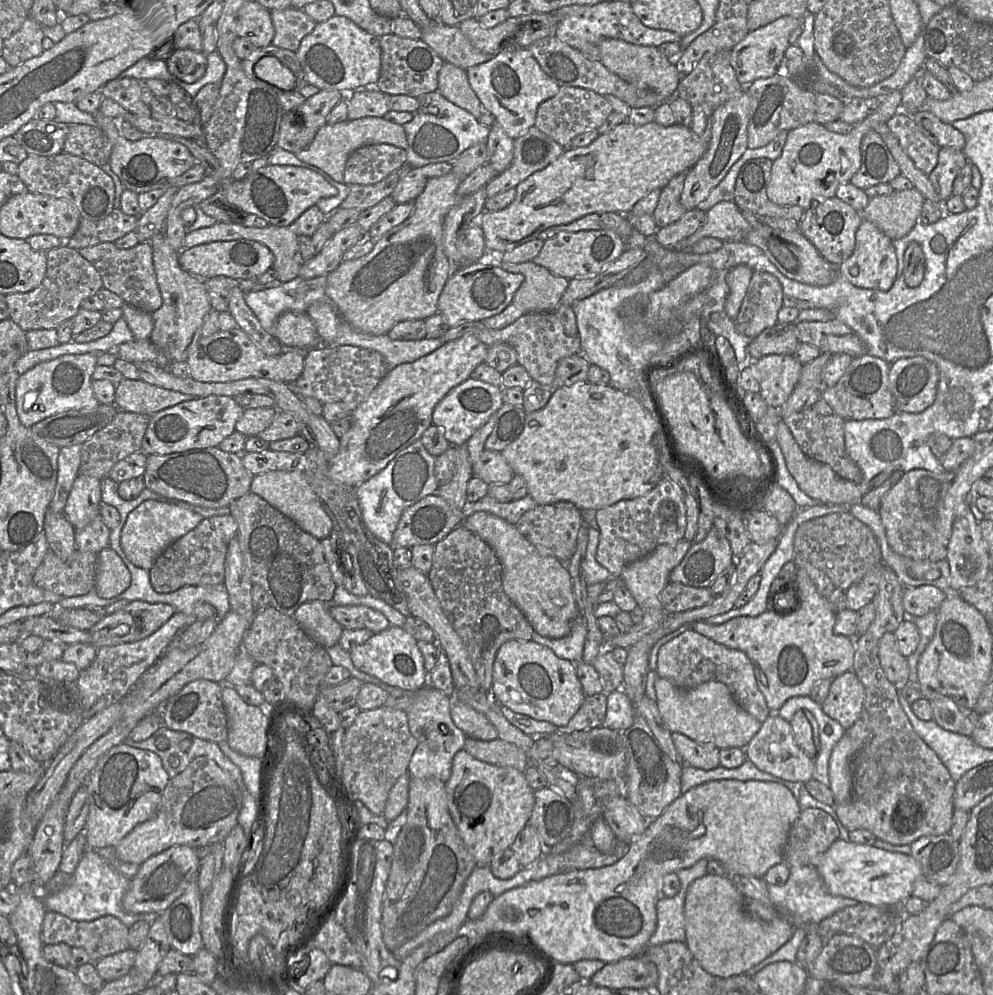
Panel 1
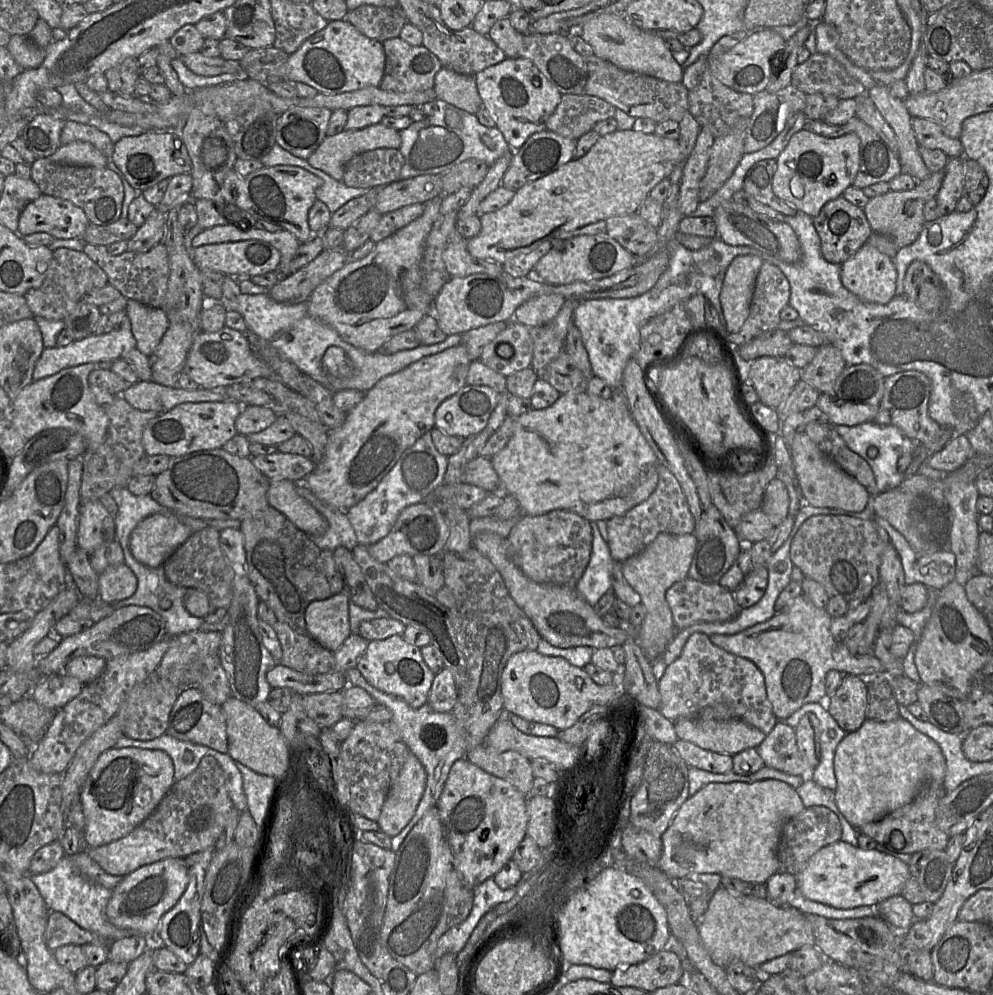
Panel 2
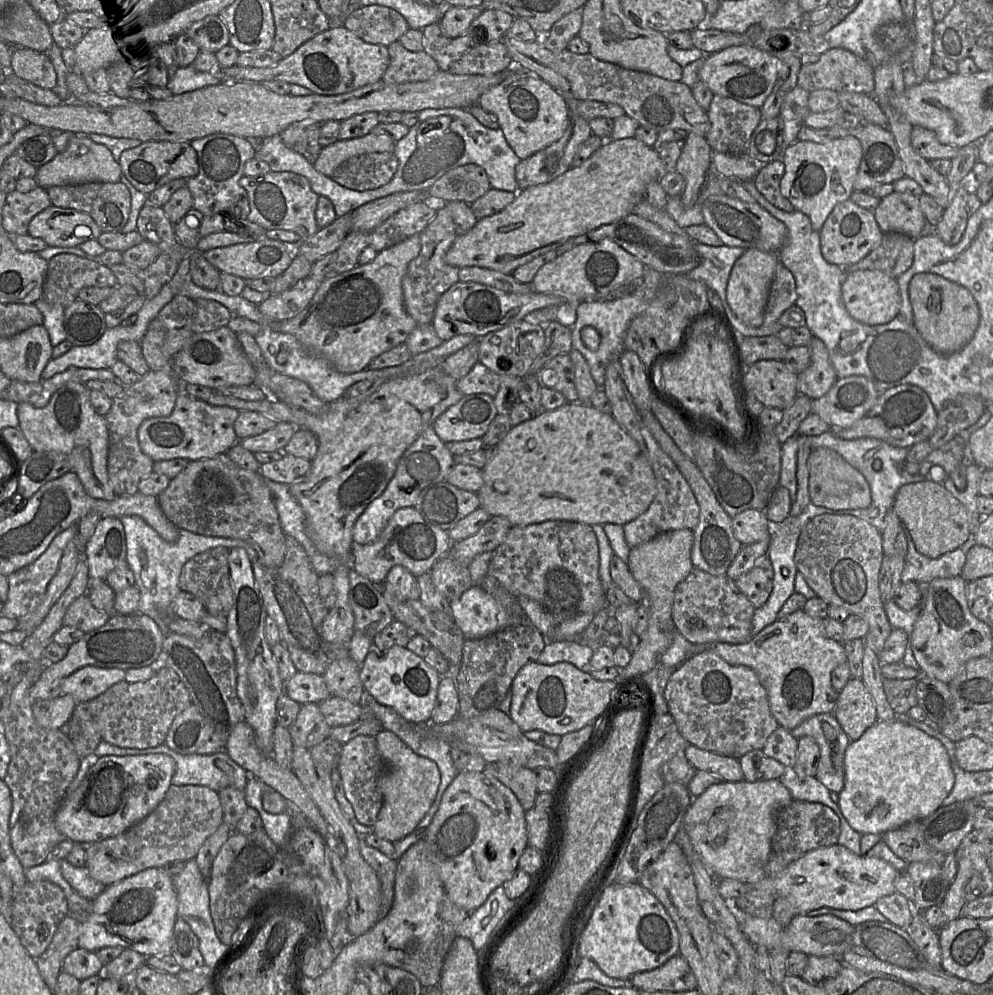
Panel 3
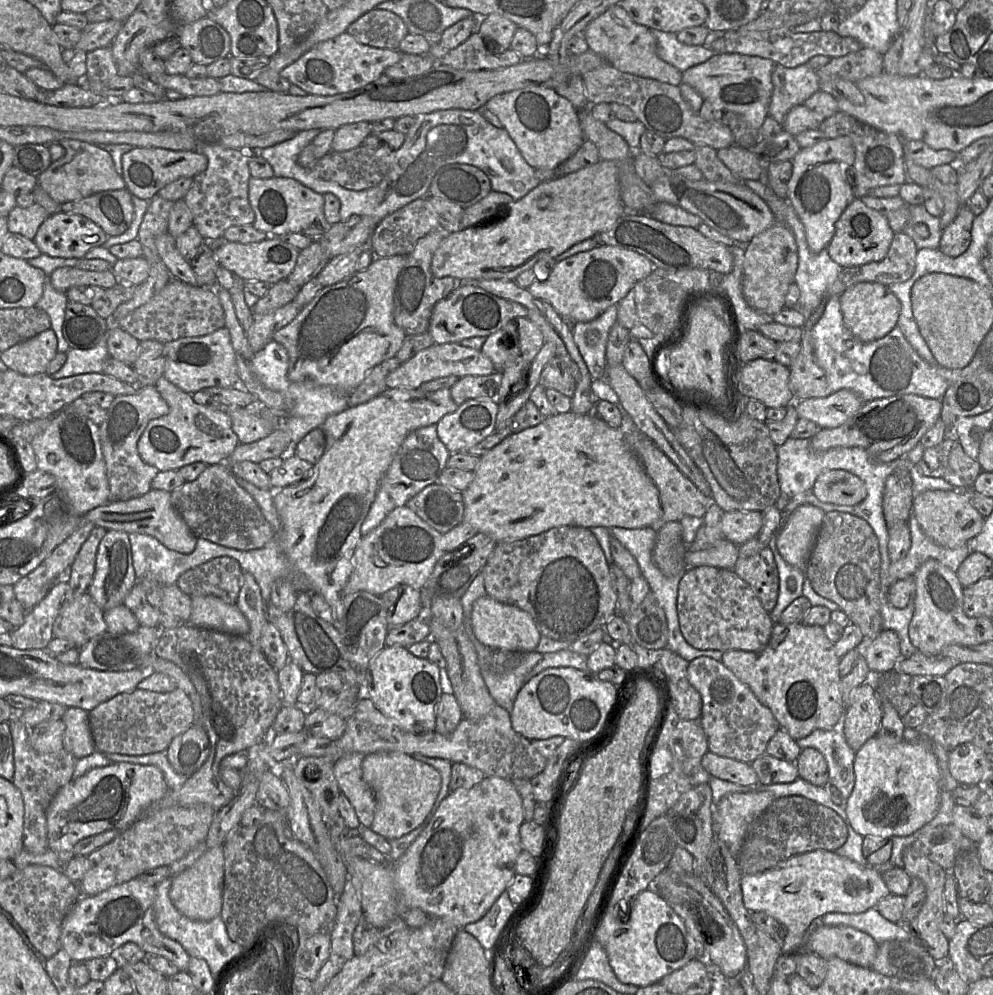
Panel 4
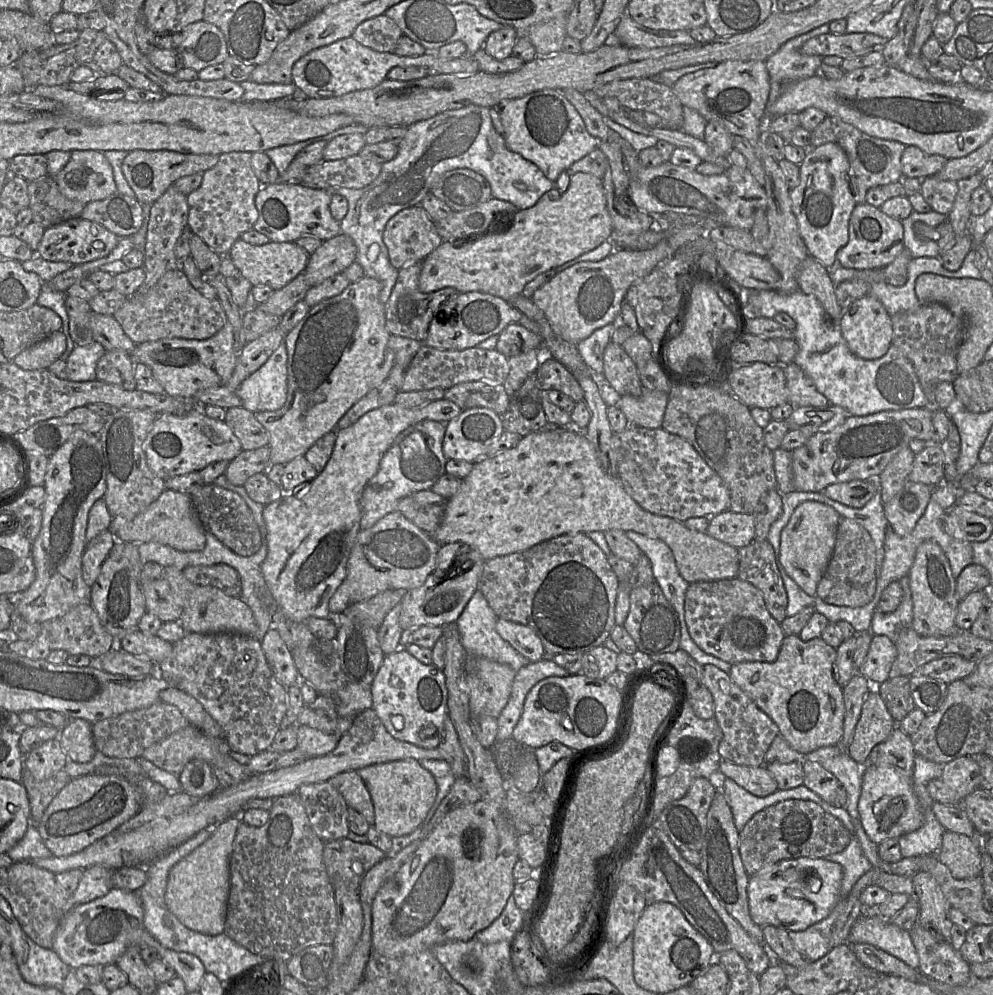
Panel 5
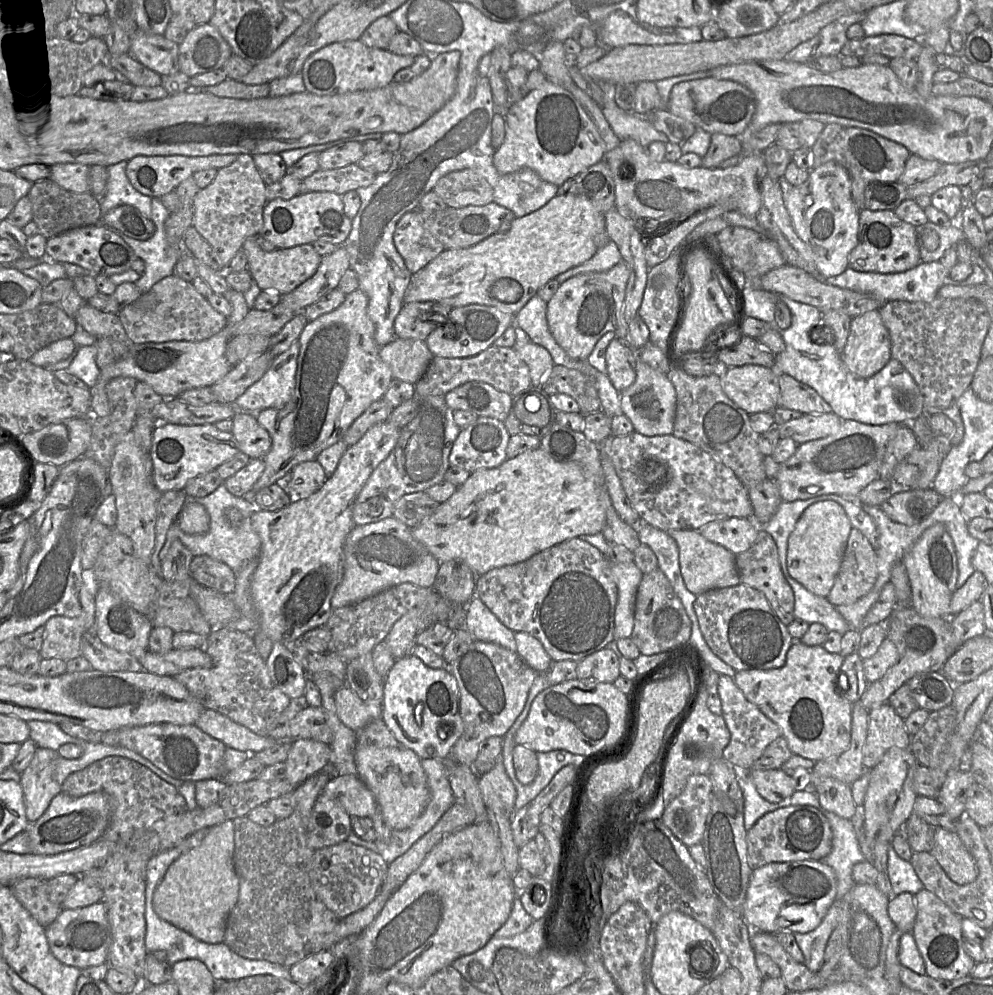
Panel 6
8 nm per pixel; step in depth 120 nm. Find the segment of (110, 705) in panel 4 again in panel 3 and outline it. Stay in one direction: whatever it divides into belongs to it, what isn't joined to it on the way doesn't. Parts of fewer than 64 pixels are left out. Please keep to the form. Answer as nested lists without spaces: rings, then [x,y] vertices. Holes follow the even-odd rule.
[[[168,666],[143,682],[119,682],[89,701],[101,738],[121,748],[146,749],[165,743],[174,719],[192,704],[190,694],[179,675]]]

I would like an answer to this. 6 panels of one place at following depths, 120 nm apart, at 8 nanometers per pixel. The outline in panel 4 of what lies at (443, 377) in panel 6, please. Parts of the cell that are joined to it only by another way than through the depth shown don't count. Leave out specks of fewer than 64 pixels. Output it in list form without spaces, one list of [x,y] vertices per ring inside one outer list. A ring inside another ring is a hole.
[[[459,343],[433,344],[432,346],[419,351],[411,359],[402,363],[396,370],[386,378],[387,388],[417,389],[423,383],[434,379],[457,376],[487,376],[496,371],[493,362],[483,355],[480,350],[464,347]]]

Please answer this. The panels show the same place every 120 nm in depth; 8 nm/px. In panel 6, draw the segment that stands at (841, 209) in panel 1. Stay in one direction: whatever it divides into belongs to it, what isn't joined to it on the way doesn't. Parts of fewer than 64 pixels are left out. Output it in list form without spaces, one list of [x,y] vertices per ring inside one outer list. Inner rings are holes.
[[[859,211],[858,243],[850,252],[848,267],[859,272],[900,273],[921,262],[916,227],[901,220],[894,211]]]

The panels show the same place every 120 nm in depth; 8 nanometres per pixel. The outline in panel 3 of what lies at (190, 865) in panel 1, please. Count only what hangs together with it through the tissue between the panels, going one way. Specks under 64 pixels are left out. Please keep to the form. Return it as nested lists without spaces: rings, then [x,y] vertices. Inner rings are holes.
[[[148,868],[108,886],[92,900],[87,917],[79,922],[79,948],[96,952],[104,947],[132,949],[145,957],[171,954],[178,897],[173,877],[162,868]]]

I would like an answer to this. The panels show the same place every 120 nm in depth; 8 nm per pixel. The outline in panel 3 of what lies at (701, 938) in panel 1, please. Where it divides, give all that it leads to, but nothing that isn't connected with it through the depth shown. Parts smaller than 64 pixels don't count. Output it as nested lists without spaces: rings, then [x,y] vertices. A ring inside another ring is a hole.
[[[736,899],[725,900],[750,943],[755,947],[762,946],[769,952],[782,948],[789,952],[802,952],[807,956],[840,958],[852,945],[854,926],[833,915],[796,914],[787,926],[782,927],[773,917],[759,918],[742,911],[735,903]]]

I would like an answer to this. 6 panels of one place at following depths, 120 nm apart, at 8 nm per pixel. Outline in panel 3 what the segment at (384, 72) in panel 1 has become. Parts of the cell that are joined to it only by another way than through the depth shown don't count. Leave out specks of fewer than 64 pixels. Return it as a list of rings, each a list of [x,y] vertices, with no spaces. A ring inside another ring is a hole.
[[[399,40],[391,43],[387,48],[389,66],[382,77],[386,83],[427,81],[440,70],[435,60],[424,50],[411,52]]]

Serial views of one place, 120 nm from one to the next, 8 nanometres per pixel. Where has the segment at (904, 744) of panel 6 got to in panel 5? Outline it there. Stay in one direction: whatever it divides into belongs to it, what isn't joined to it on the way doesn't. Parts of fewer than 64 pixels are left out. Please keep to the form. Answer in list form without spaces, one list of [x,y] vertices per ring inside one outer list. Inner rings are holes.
[[[876,687],[867,694],[848,754],[865,766],[872,749],[884,742],[897,726]]]

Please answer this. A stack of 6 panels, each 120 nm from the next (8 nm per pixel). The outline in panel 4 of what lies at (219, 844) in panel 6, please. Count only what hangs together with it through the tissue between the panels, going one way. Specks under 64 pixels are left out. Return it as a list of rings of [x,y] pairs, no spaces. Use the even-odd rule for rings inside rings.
[[[223,845],[207,850],[193,865],[173,877],[170,887],[170,900],[175,908],[191,920],[209,921],[221,914],[224,885]]]

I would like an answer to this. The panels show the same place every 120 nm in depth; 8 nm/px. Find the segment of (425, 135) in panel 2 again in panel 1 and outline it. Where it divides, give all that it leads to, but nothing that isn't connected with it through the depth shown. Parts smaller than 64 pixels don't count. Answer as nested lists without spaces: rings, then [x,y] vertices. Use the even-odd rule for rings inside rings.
[[[439,91],[424,94],[418,99],[425,109],[432,105],[437,106],[439,113],[432,115],[427,112],[415,112],[413,119],[403,124],[408,142],[407,165],[410,168],[453,162],[469,147],[478,143],[486,143],[490,127],[480,124],[471,113],[447,100]]]

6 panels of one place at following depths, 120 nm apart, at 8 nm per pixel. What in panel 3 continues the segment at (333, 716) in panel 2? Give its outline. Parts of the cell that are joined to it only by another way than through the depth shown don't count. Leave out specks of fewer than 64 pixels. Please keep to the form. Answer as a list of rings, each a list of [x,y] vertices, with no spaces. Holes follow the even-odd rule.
[[[302,704],[294,723],[288,728],[294,746],[308,749],[329,737],[331,727],[325,721],[318,704]]]

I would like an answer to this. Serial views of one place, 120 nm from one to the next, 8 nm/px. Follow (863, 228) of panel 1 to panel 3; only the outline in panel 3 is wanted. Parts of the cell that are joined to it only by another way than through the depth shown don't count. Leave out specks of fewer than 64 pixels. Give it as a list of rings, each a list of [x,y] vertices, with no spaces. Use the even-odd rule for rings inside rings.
[[[859,270],[845,274],[842,300],[852,318],[871,326],[891,322],[899,315],[901,308],[897,279],[879,270]]]

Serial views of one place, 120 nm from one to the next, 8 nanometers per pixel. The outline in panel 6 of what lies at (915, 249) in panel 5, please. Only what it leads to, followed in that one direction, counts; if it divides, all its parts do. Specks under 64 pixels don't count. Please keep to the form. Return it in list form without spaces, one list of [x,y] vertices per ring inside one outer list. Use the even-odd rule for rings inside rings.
[[[953,220],[949,226],[940,226],[928,221],[917,226],[916,231],[922,262],[940,262],[947,249],[966,240],[961,223]]]

